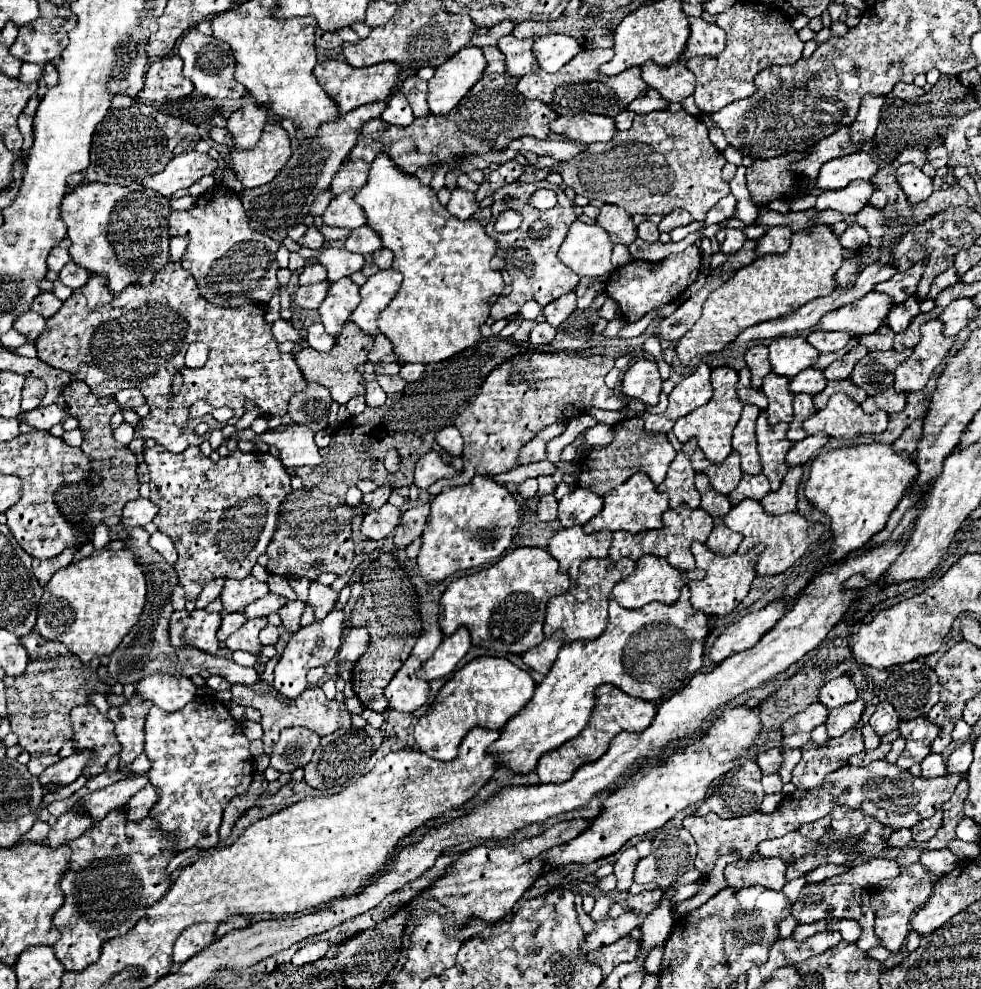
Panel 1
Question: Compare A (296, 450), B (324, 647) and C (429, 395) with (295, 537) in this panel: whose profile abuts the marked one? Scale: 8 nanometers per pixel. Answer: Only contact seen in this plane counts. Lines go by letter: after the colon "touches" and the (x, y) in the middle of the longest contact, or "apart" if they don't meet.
A: apart
B: apart
C: touches (325, 492)

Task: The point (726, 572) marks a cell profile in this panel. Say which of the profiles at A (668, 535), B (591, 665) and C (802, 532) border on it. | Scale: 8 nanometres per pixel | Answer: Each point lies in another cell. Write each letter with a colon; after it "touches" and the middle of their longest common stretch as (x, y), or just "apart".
A: touches (691, 551)
B: touches (693, 606)
C: touches (758, 554)

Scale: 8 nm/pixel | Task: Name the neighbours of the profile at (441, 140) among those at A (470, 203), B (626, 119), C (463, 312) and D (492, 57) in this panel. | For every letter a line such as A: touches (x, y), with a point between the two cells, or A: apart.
A: apart
B: apart
C: touches (391, 160)
D: touches (495, 73)

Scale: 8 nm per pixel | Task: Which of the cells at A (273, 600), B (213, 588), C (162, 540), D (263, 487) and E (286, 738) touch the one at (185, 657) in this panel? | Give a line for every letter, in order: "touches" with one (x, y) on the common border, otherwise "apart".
A: apart
B: apart
C: touches (158, 552)
D: touches (176, 574)
E: apart

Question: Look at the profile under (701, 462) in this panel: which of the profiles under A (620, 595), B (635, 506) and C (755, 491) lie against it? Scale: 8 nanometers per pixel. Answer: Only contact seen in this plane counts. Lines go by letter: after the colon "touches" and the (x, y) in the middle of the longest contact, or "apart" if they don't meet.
A: apart
B: apart
C: touches (737, 485)

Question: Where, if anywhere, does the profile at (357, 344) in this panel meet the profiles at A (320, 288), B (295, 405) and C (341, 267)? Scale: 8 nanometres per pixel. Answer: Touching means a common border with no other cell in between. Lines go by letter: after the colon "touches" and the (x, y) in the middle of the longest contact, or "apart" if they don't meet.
A: apart
B: touches (323, 386)
C: apart

